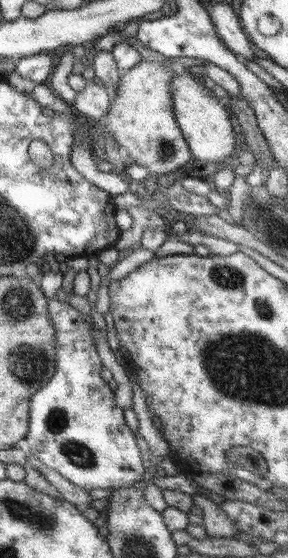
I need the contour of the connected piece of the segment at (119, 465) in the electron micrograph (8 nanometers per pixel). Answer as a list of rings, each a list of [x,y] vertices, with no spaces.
[[[50,298],[48,301],[50,321],[56,329],[55,373],[39,391],[32,395],[29,402],[29,427],[27,437],[31,455],[38,457],[46,467],[54,469],[68,481],[90,492],[93,489],[112,489],[116,491],[130,487],[146,473],[142,466],[142,454],[136,444],[136,433],[128,427],[124,419],[124,410],[115,403],[115,392],[102,379],[103,364],[96,344],[92,340],[90,327],[82,314],[69,302]]]

